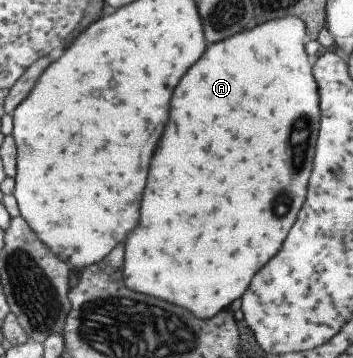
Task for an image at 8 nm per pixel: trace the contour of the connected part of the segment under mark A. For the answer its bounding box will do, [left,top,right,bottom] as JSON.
[122,16,322,319]

